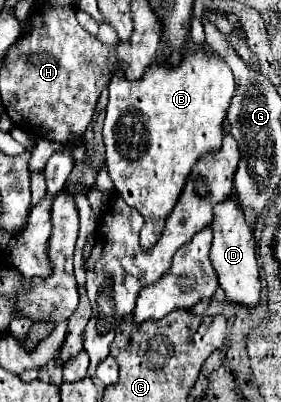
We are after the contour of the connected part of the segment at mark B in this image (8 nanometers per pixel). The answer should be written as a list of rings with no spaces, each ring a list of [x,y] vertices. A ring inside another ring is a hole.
[[[187,44],[187,48],[183,50],[183,62],[177,70],[171,70],[169,66],[149,66],[143,80],[137,82],[125,80],[121,72],[113,76],[109,84],[109,104],[103,126],[107,168],[117,194],[145,218],[145,226],[141,228],[139,240],[143,250],[153,248],[159,240],[165,220],[171,214],[179,194],[183,192],[183,186],[195,162],[203,154],[215,154],[219,150],[223,140],[223,120],[231,104],[233,90],[235,82],[231,68],[223,66],[223,62],[207,48],[199,48],[193,44]]]

